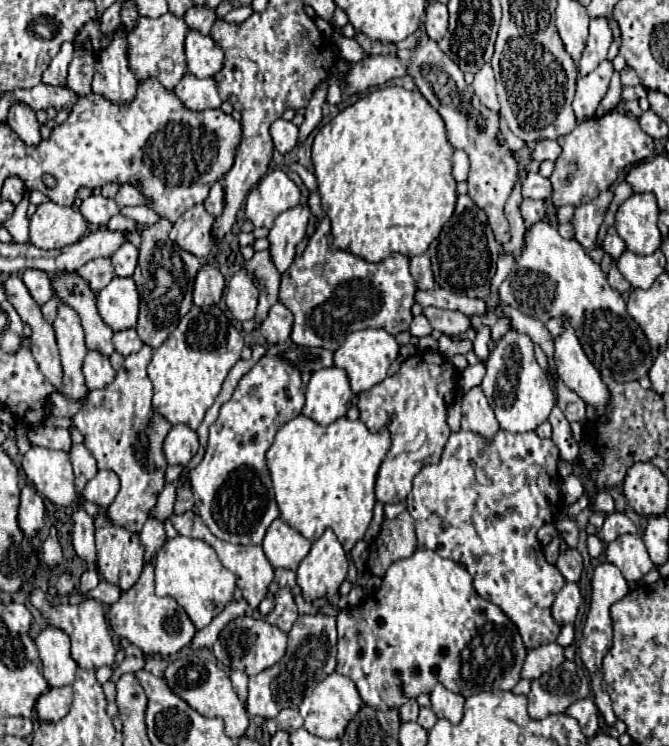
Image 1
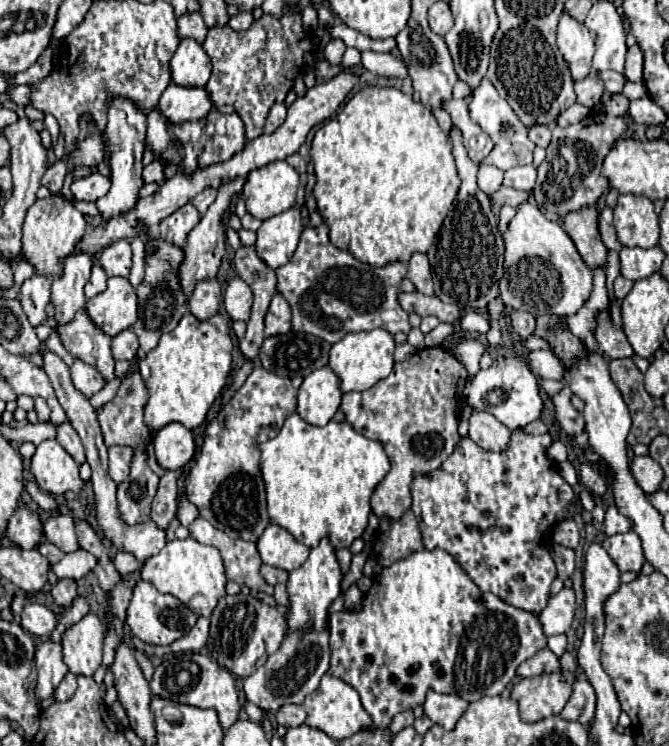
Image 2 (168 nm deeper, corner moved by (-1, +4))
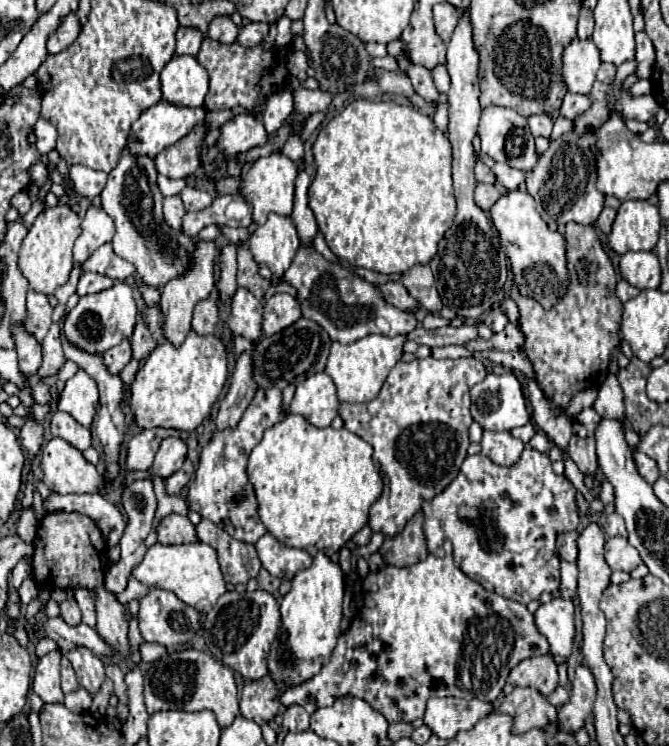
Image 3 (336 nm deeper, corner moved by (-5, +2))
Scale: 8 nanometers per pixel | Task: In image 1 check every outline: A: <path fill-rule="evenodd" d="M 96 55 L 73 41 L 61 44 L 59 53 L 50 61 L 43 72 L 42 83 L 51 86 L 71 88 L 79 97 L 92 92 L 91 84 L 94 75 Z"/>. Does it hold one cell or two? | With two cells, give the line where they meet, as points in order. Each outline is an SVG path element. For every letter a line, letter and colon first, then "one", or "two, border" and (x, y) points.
A: two, border (74, 44), (73, 57), (67, 68), (66, 84)

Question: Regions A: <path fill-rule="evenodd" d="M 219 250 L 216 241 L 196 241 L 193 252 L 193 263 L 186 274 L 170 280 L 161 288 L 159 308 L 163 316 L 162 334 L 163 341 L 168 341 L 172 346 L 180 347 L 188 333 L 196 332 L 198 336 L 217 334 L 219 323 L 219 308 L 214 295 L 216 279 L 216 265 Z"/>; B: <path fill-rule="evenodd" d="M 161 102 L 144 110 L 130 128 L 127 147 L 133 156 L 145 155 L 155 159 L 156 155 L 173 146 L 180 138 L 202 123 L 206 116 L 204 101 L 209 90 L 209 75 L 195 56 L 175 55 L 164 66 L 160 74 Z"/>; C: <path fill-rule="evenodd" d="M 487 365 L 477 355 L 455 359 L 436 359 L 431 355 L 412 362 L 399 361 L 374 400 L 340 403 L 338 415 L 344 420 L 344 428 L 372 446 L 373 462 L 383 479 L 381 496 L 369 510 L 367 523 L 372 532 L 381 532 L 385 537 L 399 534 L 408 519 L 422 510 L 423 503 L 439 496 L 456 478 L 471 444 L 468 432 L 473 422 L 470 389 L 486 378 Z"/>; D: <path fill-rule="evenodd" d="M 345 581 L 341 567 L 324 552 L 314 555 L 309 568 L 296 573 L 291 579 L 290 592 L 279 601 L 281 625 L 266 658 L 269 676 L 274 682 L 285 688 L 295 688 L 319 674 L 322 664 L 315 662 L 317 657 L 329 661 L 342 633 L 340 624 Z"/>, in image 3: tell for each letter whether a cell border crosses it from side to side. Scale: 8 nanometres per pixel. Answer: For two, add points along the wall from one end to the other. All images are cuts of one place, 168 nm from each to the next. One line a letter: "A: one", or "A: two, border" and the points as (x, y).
A: two, border (213, 294), (202, 299), (193, 308), (190, 320), (191, 330)
B: two, border (162, 99), (174, 105), (203, 107)
C: one
D: one

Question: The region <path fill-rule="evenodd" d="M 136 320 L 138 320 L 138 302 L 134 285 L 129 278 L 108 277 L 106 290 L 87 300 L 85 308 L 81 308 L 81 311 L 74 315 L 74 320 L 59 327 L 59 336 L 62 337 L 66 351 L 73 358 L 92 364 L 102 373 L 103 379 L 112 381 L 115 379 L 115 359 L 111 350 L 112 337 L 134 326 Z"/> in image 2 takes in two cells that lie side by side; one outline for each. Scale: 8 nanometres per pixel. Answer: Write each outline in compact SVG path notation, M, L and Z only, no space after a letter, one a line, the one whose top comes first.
M108 277L106 290L87 300L85 310L100 330L114 337L138 320L137 290L129 278Z
M81 308L74 320L59 327L59 336L66 351L75 359L92 364L102 373L103 379L115 379L115 359L111 350L112 337L100 330Z

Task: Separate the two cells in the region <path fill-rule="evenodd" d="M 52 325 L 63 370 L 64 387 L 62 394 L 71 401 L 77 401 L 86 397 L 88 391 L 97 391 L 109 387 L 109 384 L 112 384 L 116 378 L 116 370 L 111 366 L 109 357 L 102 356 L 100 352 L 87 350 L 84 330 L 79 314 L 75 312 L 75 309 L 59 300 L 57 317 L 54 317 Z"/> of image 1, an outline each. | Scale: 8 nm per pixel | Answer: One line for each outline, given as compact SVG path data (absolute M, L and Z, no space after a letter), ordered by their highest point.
M58 301L57 317L52 323L63 370L62 394L71 401L87 396L88 391L82 375L83 360L88 352L85 347L84 330L75 312L64 301Z
M88 351L82 365L82 375L86 391L97 391L109 387L116 378L116 370L109 357L100 352Z

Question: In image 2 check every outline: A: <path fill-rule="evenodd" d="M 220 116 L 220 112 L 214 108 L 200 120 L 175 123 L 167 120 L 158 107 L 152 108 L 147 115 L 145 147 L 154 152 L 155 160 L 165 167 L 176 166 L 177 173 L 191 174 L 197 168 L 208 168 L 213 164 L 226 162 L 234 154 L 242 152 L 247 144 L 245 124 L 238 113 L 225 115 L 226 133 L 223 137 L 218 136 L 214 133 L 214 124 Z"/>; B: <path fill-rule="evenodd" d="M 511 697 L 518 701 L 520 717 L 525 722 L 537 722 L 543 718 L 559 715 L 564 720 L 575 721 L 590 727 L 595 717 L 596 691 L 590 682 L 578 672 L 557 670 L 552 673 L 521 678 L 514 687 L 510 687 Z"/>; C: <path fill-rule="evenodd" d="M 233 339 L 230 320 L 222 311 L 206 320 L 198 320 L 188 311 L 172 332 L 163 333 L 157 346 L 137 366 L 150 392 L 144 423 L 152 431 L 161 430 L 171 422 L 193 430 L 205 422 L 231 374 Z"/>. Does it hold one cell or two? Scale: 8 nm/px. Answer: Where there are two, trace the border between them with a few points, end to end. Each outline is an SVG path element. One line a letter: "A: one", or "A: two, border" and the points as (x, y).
A: one
B: two, border (580, 675), (573, 682), (571, 693), (559, 714)
C: one

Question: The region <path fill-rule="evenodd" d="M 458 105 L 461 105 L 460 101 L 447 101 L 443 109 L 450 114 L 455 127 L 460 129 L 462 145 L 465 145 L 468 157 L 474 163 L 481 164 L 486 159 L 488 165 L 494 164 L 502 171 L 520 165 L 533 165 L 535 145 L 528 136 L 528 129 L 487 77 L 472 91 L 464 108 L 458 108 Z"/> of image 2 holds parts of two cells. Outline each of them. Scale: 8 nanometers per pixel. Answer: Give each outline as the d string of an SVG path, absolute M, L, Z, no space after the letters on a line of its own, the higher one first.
M487 77L483 78L481 84L478 84L476 89L472 91L467 106L469 107L470 119L480 125L482 130L487 132L494 141L494 149L485 158L488 165L494 164L502 171L520 165L533 165L535 145L528 136L528 129L523 126L510 104L501 98L494 84L491 84Z
M447 101L443 109L450 114L455 127L460 129L462 145L465 145L468 157L474 163L481 164L494 149L494 141L480 125L470 119L469 107L464 105L464 108L458 108L458 105L461 105L460 101Z

